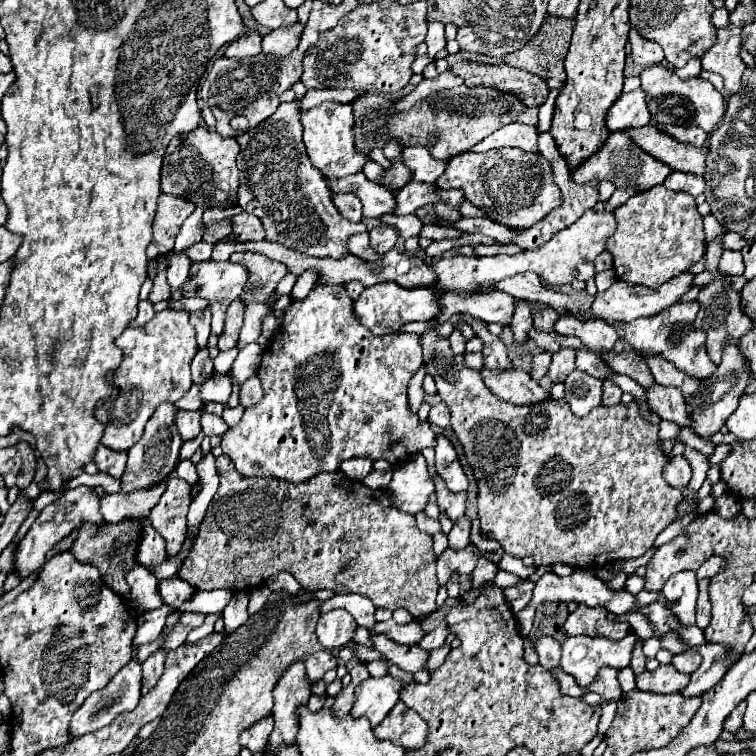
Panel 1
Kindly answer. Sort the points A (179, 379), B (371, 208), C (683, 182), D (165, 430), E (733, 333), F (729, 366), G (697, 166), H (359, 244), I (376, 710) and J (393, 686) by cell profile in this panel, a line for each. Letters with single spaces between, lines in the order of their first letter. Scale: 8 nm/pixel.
A
B
C
D
E
F
G
H
I J

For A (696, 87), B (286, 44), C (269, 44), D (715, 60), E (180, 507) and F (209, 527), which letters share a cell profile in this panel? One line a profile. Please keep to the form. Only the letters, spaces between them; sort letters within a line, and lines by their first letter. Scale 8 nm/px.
A
B C
D
E
F

